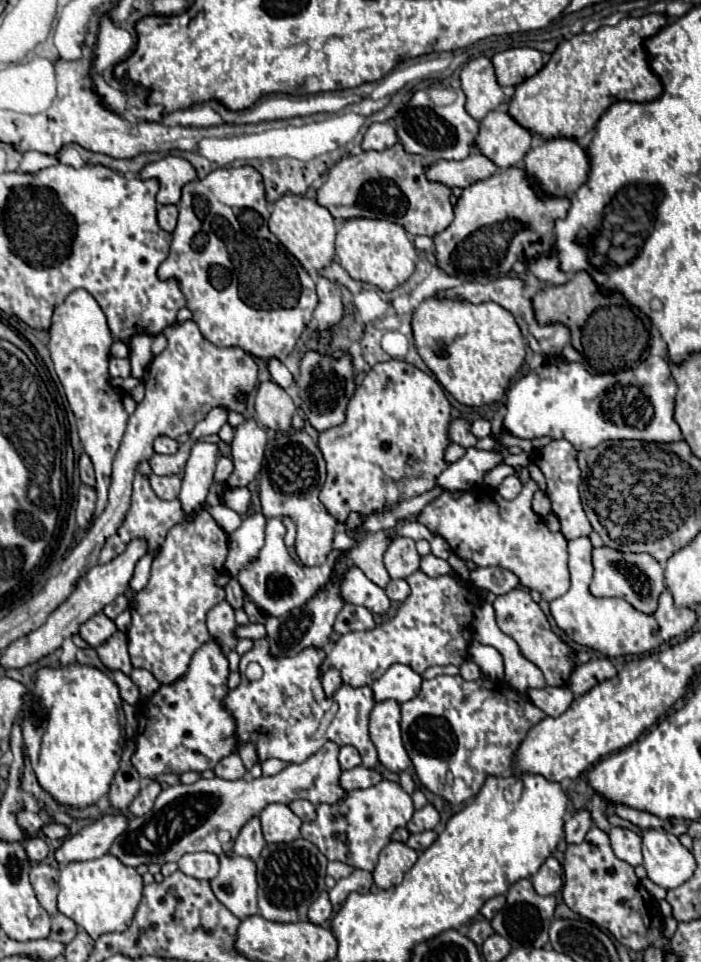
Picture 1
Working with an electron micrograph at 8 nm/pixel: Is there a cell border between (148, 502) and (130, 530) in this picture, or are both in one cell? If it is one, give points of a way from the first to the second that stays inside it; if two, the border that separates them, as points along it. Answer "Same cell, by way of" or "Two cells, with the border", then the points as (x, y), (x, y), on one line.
Same cell, by way of (140, 520)

